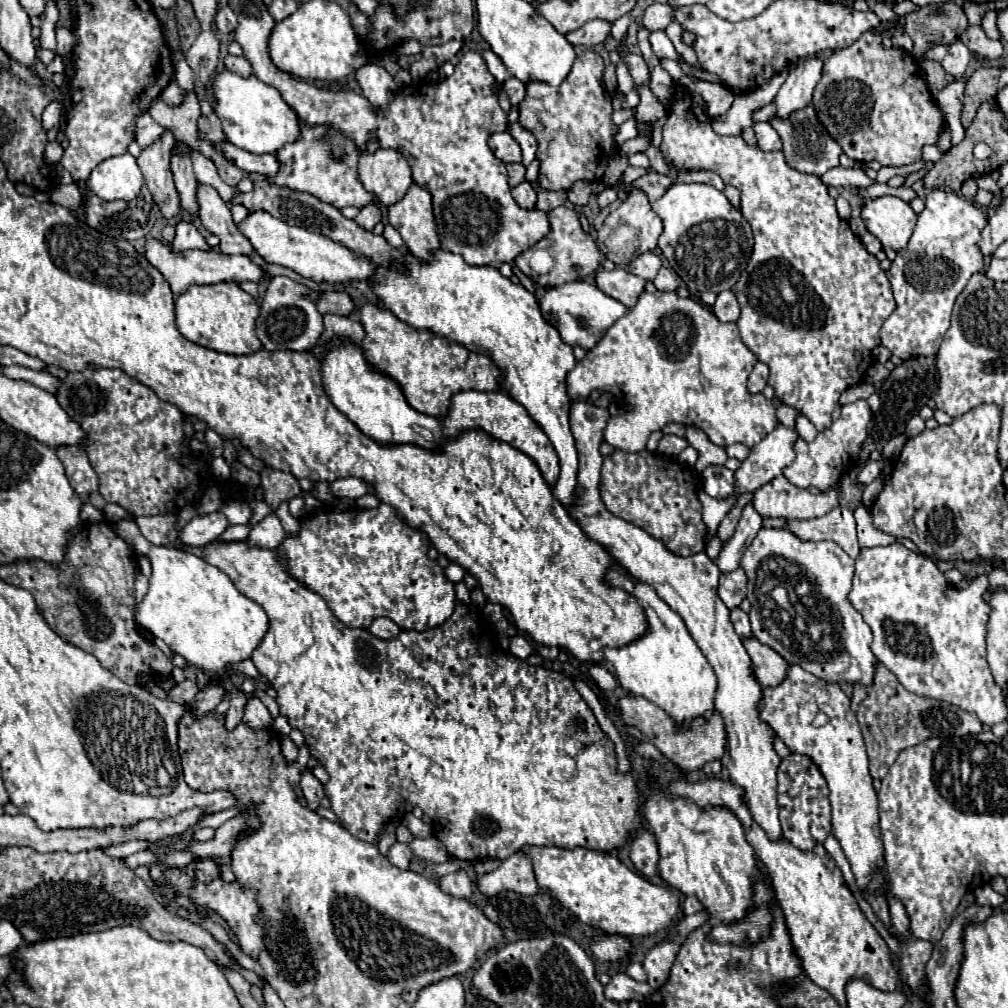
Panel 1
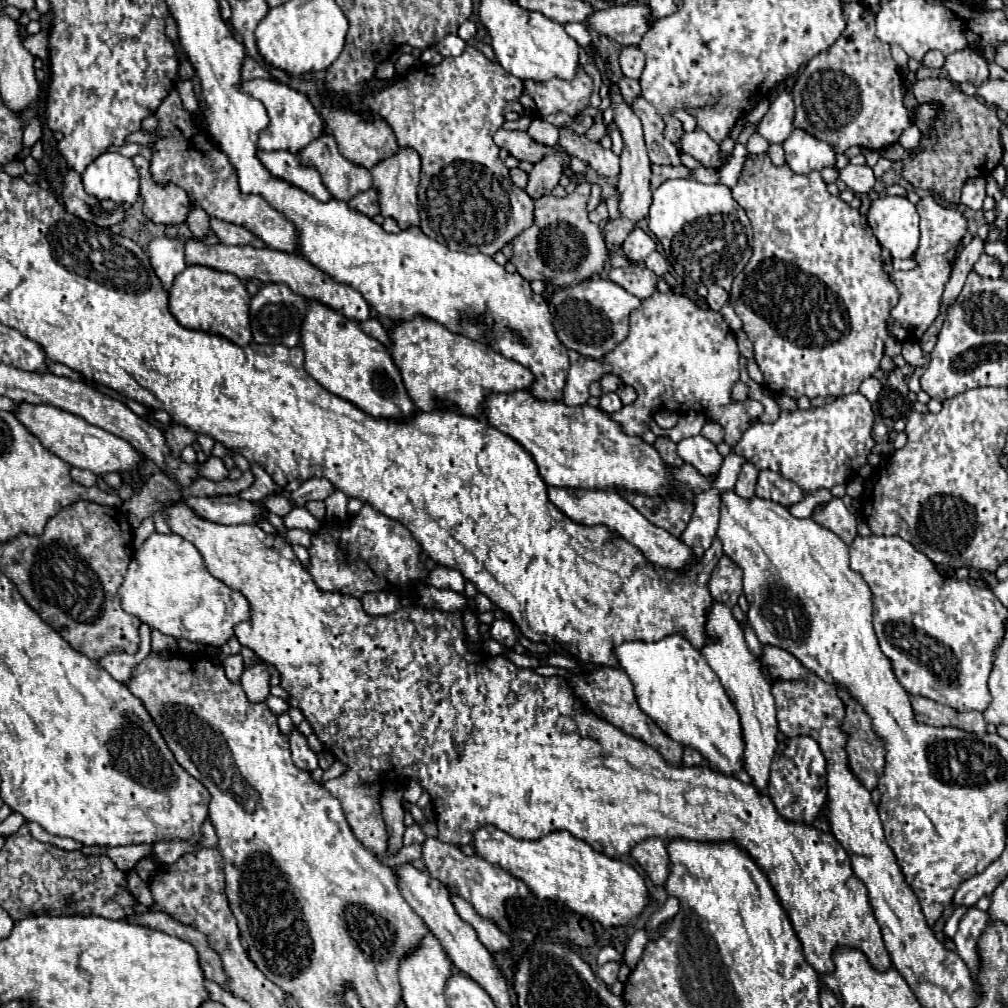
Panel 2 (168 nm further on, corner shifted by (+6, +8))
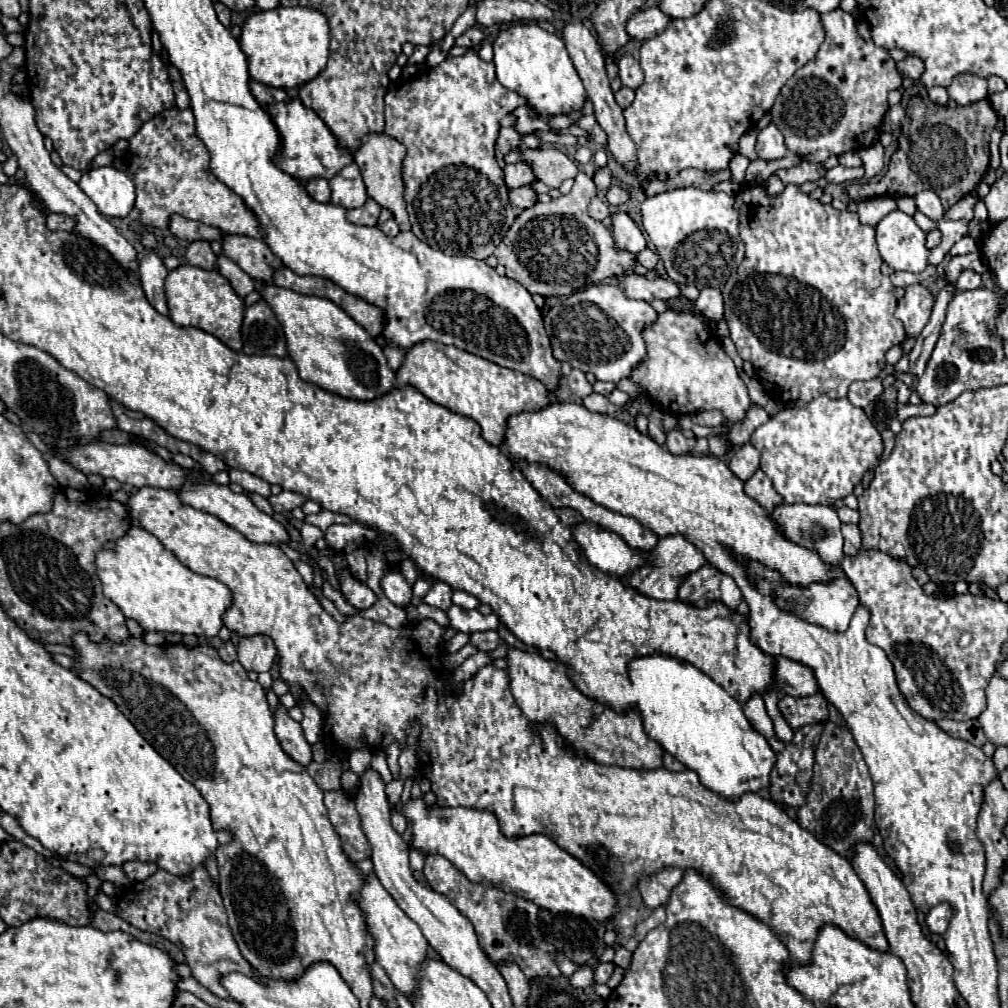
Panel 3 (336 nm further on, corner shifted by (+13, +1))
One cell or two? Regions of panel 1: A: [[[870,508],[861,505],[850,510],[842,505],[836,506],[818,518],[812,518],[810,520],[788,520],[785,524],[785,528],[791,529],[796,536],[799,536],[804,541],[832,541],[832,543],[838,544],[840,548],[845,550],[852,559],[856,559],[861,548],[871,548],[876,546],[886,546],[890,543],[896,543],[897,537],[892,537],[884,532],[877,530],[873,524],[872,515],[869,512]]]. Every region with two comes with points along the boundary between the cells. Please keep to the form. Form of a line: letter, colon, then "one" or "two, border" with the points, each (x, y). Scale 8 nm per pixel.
A: two, border (853, 511), (857, 542), (861, 547)

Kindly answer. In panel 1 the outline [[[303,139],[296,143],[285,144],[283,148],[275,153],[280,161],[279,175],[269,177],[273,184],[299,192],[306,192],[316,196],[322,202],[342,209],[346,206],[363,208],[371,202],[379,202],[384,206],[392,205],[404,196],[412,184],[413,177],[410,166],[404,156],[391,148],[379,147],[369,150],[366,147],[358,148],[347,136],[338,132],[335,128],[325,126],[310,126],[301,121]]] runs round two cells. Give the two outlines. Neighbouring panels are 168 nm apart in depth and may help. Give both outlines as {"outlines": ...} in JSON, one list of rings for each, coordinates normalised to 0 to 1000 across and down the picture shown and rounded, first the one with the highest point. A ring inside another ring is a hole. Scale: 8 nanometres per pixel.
{"outlines":[[[[299,120],[301,138],[283,143],[273,152],[278,160],[277,174],[267,176],[271,183],[313,194],[319,200],[339,207],[343,204],[360,206],[374,200],[374,194],[362,188],[355,175],[356,147],[332,127],[308,125]]],[[[388,147],[356,148],[355,175],[362,188],[374,194],[374,200],[389,203],[401,194],[409,183],[407,165],[401,155]]]]}

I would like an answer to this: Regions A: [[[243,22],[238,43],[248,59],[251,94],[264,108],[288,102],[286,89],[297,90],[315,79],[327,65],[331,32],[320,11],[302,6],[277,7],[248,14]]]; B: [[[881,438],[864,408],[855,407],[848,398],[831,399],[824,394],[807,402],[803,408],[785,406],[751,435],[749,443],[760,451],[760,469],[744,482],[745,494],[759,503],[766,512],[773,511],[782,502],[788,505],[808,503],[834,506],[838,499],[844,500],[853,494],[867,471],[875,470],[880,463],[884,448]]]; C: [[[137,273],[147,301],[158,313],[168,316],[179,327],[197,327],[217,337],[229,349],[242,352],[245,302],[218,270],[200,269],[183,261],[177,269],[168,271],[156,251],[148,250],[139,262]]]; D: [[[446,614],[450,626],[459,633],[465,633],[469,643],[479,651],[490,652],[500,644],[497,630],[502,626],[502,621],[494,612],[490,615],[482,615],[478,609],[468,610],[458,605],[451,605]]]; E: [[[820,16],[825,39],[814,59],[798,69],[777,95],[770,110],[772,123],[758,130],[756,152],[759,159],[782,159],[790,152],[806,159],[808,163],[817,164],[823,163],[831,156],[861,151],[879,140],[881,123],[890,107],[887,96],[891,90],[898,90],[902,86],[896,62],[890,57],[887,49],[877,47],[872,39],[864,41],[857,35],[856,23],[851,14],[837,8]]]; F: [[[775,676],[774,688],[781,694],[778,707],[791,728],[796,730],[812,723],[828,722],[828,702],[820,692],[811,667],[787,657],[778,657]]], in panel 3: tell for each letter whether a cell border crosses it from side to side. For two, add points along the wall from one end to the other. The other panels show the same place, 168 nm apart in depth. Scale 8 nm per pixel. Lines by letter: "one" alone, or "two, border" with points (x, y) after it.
A: two, border (252, 80), (268, 84), (284, 90)
B: two, border (760, 468), (772, 482), (774, 490), (784, 501)
C: two, border (169, 271), (164, 278), (163, 284), (168, 315)
D: two, border (496, 631), (474, 631), (467, 635)
E: two, border (772, 121), (782, 135), (784, 146), (788, 151)
F: two, border (819, 692), (806, 696), (781, 694)

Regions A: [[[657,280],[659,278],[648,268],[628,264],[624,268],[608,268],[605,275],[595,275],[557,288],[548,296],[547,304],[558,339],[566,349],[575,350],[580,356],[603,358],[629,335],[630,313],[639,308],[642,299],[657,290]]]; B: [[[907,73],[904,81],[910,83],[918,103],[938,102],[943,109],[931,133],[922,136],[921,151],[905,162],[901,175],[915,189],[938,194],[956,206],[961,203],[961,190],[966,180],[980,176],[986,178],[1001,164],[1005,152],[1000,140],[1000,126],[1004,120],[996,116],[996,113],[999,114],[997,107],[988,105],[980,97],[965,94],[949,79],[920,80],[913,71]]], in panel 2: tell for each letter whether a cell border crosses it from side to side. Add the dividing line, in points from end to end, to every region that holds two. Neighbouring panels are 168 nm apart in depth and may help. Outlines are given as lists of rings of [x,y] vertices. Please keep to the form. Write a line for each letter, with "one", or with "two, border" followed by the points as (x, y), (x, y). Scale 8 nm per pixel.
A: two, border (605, 274), (609, 279), (621, 285), (640, 301)
B: one

